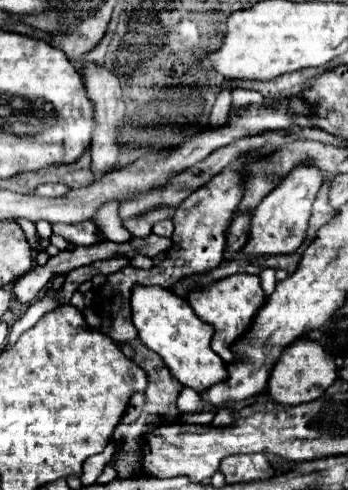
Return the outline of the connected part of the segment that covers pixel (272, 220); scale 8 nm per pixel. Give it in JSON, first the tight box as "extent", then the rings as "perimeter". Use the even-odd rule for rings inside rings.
{"extent":[244,164,322,254],"perimeter":[[[314,164],[296,166],[254,210],[250,238],[244,250],[248,254],[290,254],[306,238],[306,226],[316,192],[322,186],[322,172]]]}

